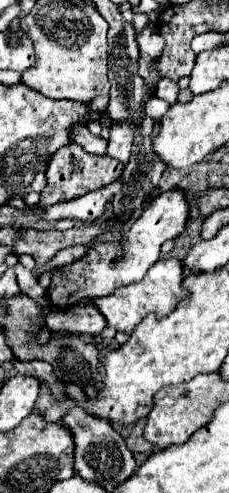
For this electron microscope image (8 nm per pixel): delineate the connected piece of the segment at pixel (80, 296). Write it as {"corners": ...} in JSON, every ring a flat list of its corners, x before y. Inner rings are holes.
{"corners":[[169,190,159,194,133,222,129,232,119,242,101,242,87,250,87,254,73,264,51,270,51,284,47,296,53,308,69,308,89,298,107,296,123,284,133,284,145,276,151,264,159,258,159,248,165,240,177,238,187,224,189,206,181,190]]}

